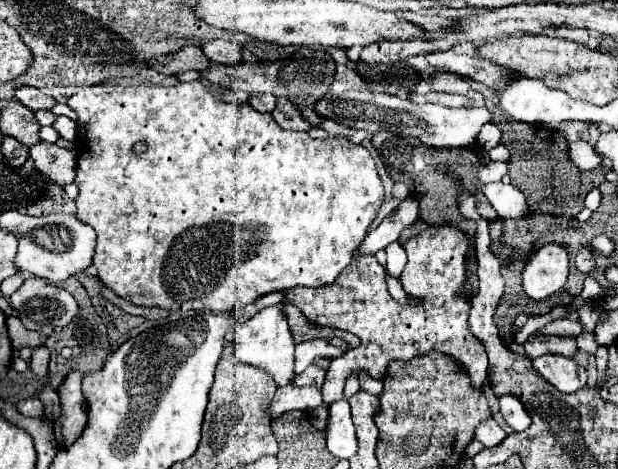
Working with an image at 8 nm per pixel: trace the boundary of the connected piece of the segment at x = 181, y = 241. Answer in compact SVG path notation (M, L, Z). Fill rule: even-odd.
M181 82L175 86L155 86L155 84L137 84L137 86L121 86L121 84L93 84L93 86L85 86L79 92L75 92L67 104L77 112L77 138L75 138L75 150L77 150L77 176L75 176L75 184L79 186L79 196L77 196L77 218L83 224L89 224L95 232L97 232L97 246L95 246L95 256L93 256L93 266L97 268L97 276L99 280L111 288L117 296L137 304L137 306L159 306L165 310L213 310L213 312L233 312L243 308L245 304L251 304L259 298L259 294L267 294L273 290L289 290L295 286L325 286L331 284L349 264L351 264L351 256L353 250L359 246L361 238L365 238L367 234L367 226L375 220L379 206L385 198L385 188L383 182L377 174L377 166L375 160L371 156L371 152L363 146L363 144L355 144L349 138L325 138L325 140L313 140L307 136L307 132L297 132L297 130L283 130L277 126L277 122L273 120L273 116L269 112L257 112L251 104L229 104L225 100L221 100L219 96L213 96L203 82ZM135 142L145 142L147 150L143 154L133 154L133 144Z

